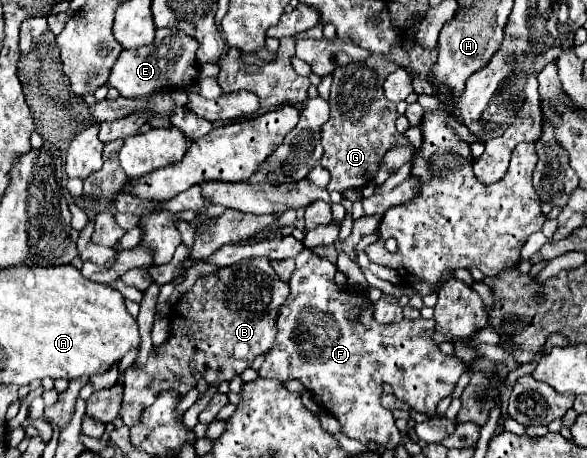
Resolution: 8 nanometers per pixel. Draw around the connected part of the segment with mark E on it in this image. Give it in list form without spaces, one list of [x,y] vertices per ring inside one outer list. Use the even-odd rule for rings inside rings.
[[[158,29],[152,45],[120,53],[116,65],[112,67],[108,85],[116,87],[118,93],[126,99],[140,99],[164,89],[188,89],[198,81],[200,73],[200,65],[196,61],[198,47],[200,43],[196,43],[194,37],[188,37],[186,33],[180,33],[180,29]]]

